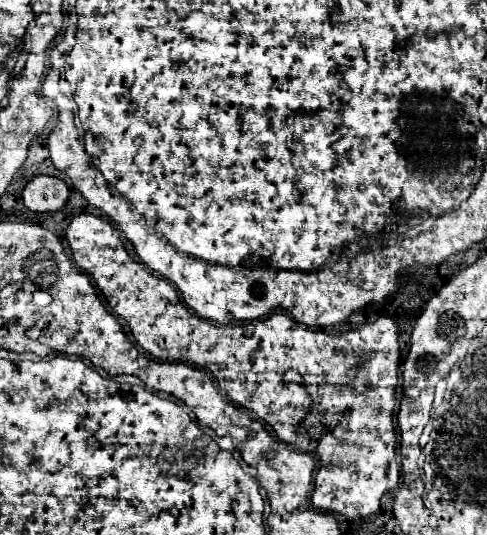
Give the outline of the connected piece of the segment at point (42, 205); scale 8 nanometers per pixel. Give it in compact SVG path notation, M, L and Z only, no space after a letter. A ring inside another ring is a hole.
M48 175L34 177L22 193L24 205L36 213L54 213L66 205L68 197L70 197L68 185L58 177Z

